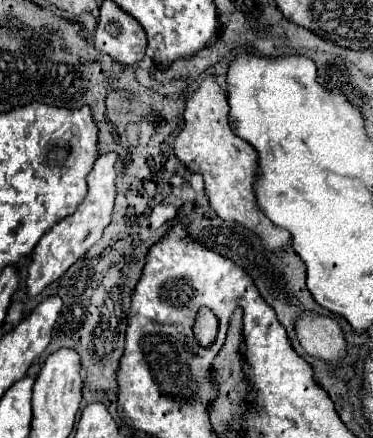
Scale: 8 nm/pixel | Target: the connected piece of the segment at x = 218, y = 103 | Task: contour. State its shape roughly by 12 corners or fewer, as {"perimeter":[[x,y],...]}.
{"perimeter":[[217,75],[187,99],[177,159],[201,173],[213,211],[291,245],[257,207],[257,153],[227,119]]}

